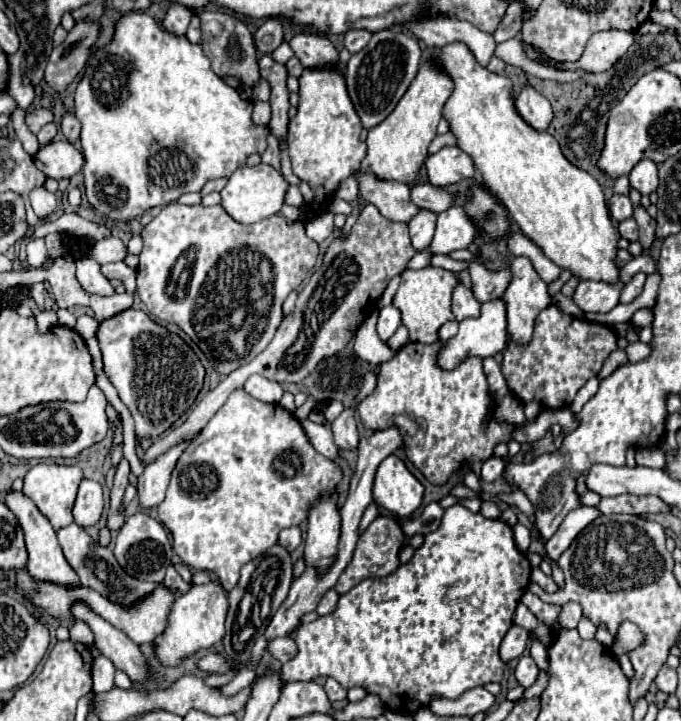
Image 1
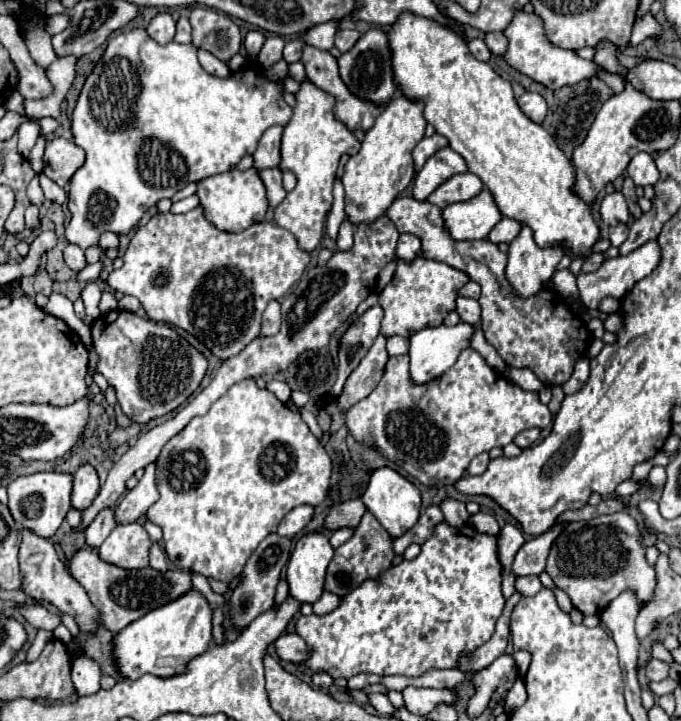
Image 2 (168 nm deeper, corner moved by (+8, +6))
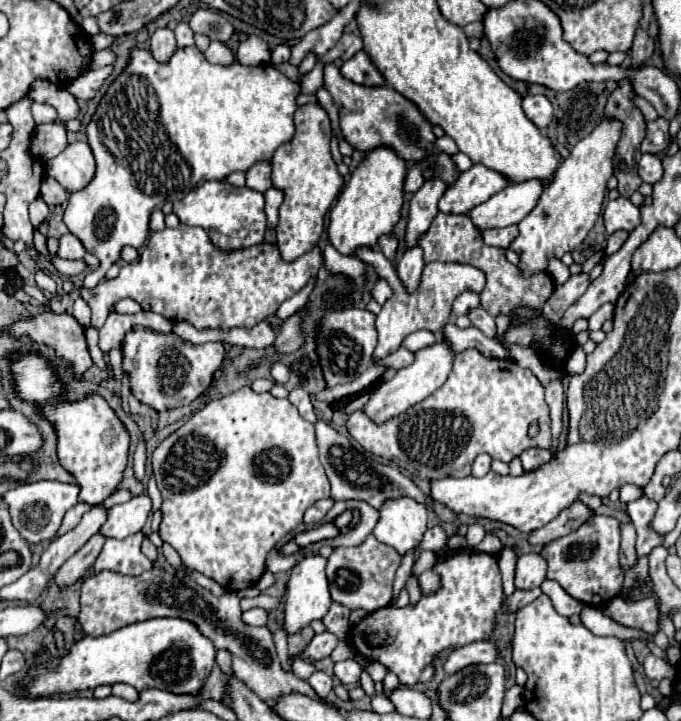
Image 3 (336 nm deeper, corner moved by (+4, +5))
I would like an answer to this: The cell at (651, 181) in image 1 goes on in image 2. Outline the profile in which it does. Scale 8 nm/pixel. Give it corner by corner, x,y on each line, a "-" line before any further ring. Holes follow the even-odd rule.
637,153
627,167
627,177
631,177
633,183
641,187
655,185
655,181
659,179
659,171
655,167
653,157
649,153

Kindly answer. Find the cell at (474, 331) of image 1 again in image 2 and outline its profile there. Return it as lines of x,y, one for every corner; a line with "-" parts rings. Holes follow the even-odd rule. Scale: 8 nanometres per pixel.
459,321
455,327
439,325
439,327
427,327
411,335
409,345
409,357
411,357
411,379
413,383
427,383
439,375
443,375
459,357
463,349
469,347
469,341
475,333
475,325
467,325
465,321

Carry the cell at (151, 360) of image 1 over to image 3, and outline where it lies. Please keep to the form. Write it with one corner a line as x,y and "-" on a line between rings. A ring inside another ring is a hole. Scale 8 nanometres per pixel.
131,330
123,342
123,370
129,374
133,396
157,412
191,404
213,380
225,358
221,342
195,346
177,334
161,334
153,330

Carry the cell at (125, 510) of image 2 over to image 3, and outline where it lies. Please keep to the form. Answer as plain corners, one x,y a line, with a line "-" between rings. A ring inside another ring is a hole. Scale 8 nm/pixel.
135,496
125,504
117,504
107,510
107,520
101,526
101,534
105,538
123,540
135,532
139,532
151,512
149,496

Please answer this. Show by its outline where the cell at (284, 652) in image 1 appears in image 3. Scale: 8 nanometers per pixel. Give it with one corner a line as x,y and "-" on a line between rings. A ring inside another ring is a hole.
323,632
323,634
315,634
315,638
311,640
311,644
305,648
305,652
301,654
301,658
311,658
313,662
327,658
335,646
337,646
337,636
331,632

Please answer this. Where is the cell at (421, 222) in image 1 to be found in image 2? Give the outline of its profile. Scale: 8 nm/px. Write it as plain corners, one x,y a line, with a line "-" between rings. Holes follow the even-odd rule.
403,233
397,241
397,259
403,261
413,261
417,257
417,251
421,249
421,241
419,237
415,237
413,233

